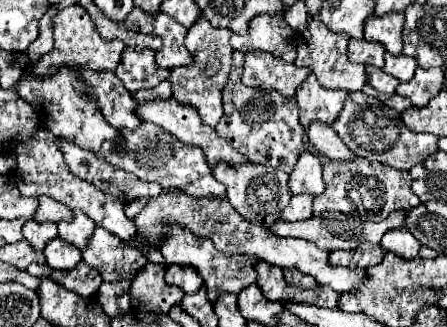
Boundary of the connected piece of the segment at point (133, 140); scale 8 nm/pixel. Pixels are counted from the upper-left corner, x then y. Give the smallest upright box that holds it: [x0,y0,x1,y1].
[101,122,227,198]

